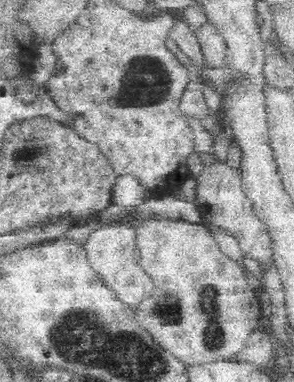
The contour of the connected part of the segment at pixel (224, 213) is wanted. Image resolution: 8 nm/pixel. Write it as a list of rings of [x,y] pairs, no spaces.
[[[215,159],[210,166],[204,167],[197,180],[195,202],[198,210],[205,213],[205,217],[213,225],[222,228],[225,234],[238,241],[244,257],[255,259],[258,265],[273,263],[275,261],[273,238],[265,223],[256,216],[252,201],[244,192],[240,170],[233,169],[226,162]]]

